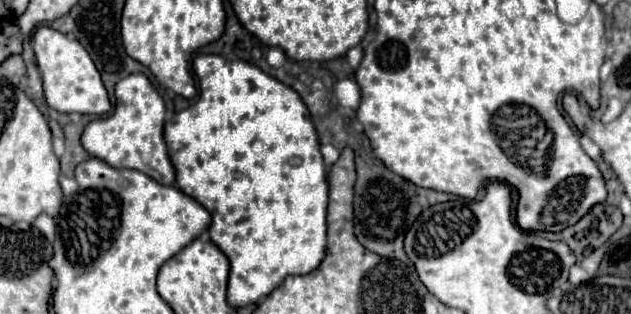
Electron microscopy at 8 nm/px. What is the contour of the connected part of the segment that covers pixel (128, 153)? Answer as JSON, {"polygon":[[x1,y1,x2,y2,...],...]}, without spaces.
{"polygon":[[141,73,129,75,115,85,115,111,109,117,91,121,83,135,83,149,97,159,103,159,111,167,143,171,147,177,155,179,161,185,175,183,175,169,169,161,165,139,163,139,163,117,165,103,161,95,153,89,149,79]]}

